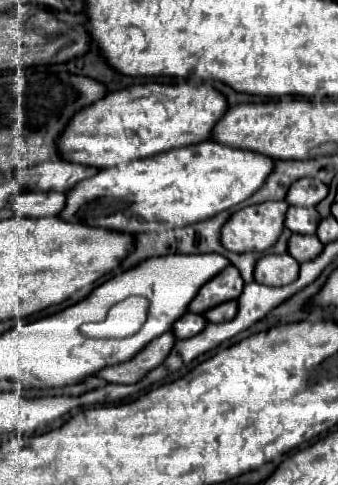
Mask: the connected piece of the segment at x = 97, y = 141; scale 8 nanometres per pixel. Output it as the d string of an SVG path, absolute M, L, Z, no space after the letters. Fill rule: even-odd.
M202 82L130 86L110 92L96 104L76 112L56 140L56 156L98 170L112 168L122 162L204 142L224 112L226 98Z

